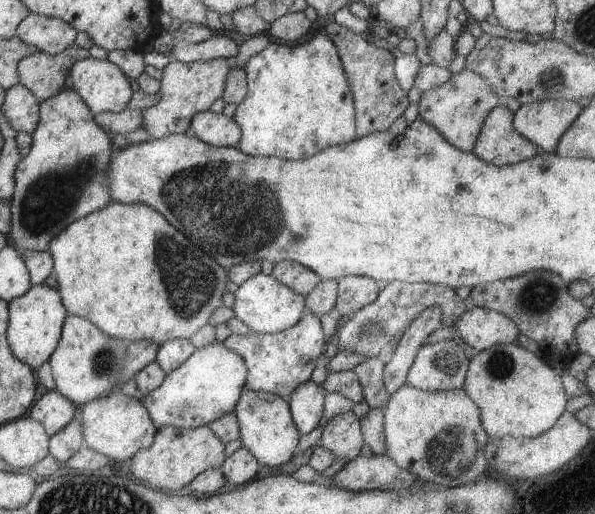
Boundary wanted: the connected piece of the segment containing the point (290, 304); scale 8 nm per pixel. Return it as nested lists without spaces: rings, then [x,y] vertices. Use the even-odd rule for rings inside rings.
[[[256,273],[242,281],[233,293],[233,315],[249,329],[260,334],[272,334],[295,325],[305,309],[305,298],[280,284],[271,274]]]

